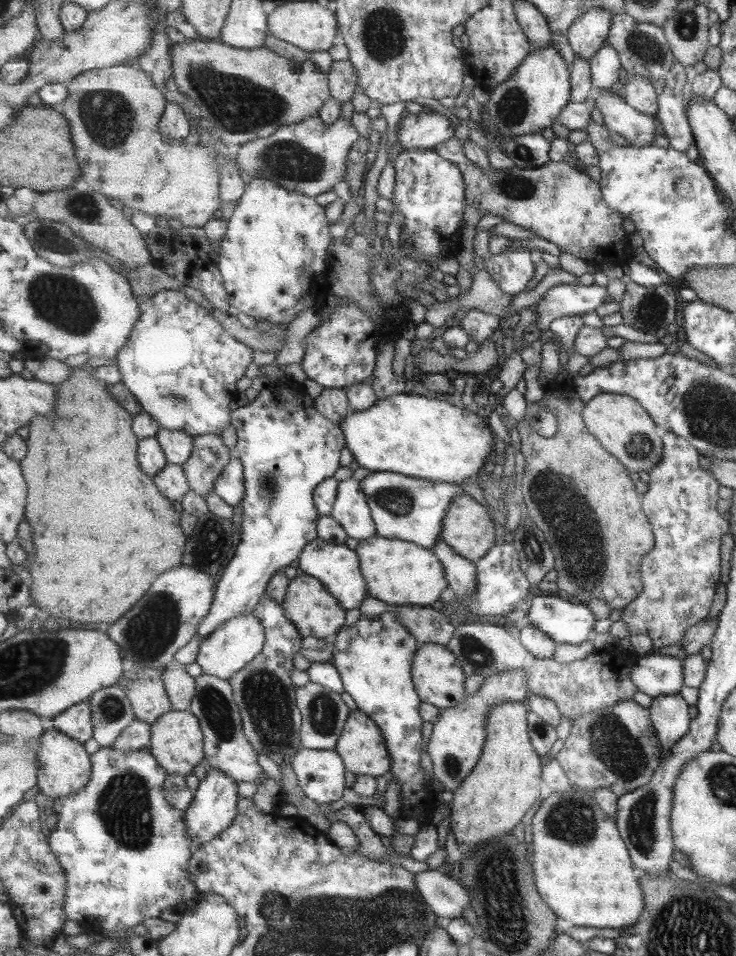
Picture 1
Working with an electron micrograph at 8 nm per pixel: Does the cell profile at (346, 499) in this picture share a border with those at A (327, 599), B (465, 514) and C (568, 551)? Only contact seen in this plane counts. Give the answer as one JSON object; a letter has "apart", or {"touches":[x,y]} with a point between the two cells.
{"A":"apart","B":"apart","C":"apart"}

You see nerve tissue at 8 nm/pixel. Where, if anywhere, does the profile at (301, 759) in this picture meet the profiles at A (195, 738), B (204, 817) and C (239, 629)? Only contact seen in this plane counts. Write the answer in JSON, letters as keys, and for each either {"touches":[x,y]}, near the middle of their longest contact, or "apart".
{"A":"apart","B":"apart","C":"apart"}

